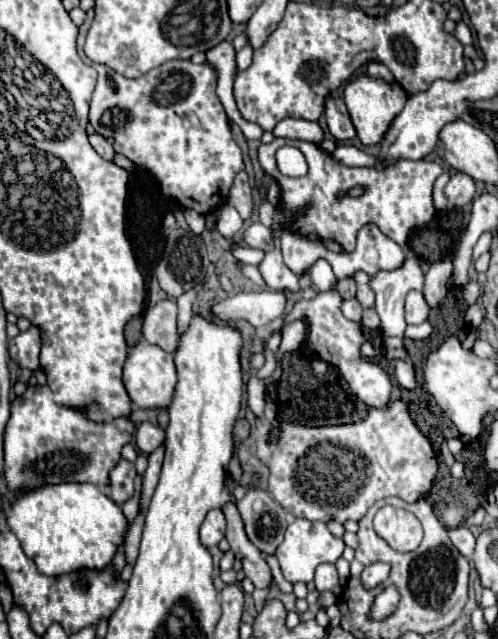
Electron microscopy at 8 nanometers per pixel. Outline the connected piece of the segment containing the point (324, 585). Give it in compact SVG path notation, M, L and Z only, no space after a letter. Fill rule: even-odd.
M320 565L316 569L316 577L314 577L314 583L316 583L316 589L318 593L334 593L334 595L340 595L342 591L342 585L340 585L340 577L338 577L338 571L334 565Z

